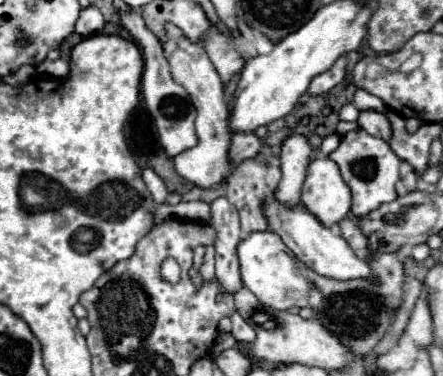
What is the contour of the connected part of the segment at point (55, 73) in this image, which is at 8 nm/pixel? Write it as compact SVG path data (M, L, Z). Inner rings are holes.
M44 59L38 67L36 67L36 71L42 75L42 77L64 77L64 75L68 75L68 61L64 61L64 59L56 59L56 61L50 61L50 59Z

